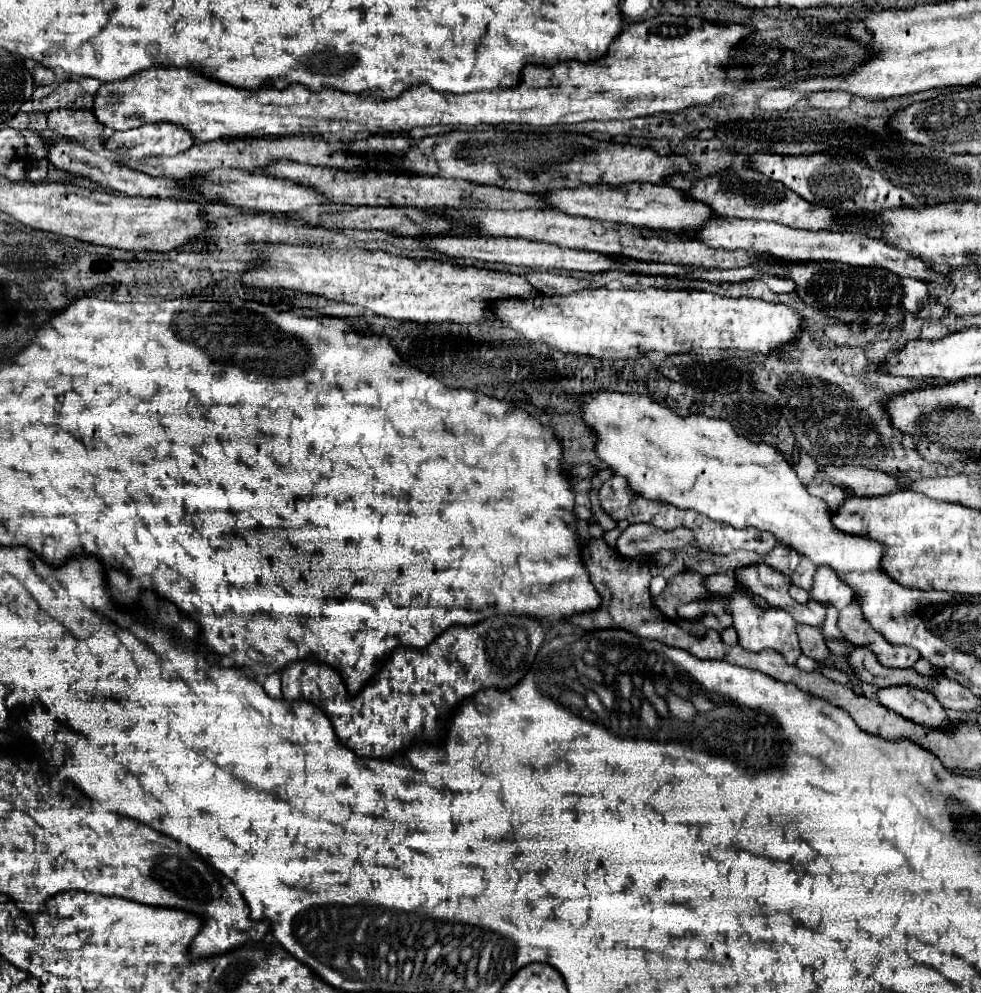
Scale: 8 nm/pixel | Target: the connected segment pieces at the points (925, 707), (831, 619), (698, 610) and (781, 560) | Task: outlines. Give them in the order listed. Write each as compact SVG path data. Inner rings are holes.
M893 685L877 689L877 699L891 711L927 725L927 727L947 727L949 717L945 709L935 701L931 693L911 689L907 685Z
M827 607L827 619L823 625L823 635L825 637L841 637L837 629L837 611L833 607Z
M706 601L693 602L690 605L681 605L677 613L681 619L687 619L687 621L697 621L703 613L705 613Z
M775 547L769 555L759 555L759 563L767 563L767 565L771 565L773 569L777 569L777 571L781 571L783 575L791 575L791 571L795 571L795 567L799 565L799 555L797 555L797 551L793 551L793 549L789 549L789 547Z

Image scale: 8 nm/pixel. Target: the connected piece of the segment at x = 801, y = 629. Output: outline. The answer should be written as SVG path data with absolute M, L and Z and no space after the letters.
M797 625L797 635L799 635L799 643L801 643L801 651L803 655L821 661L823 657L827 657L829 649L825 647L823 635L817 627L809 627L809 625Z

